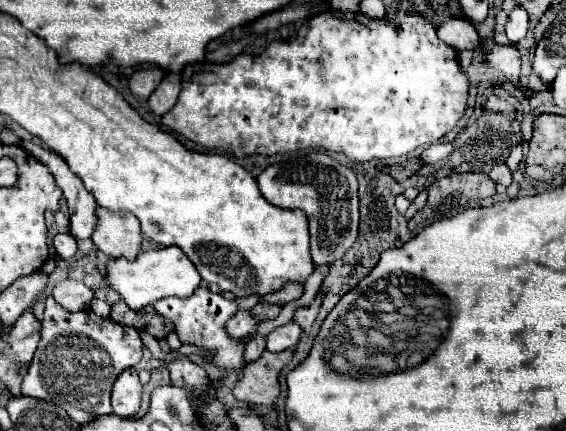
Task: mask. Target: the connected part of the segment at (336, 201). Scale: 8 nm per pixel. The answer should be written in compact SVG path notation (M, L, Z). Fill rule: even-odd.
M312 152L288 162L272 164L256 178L262 196L282 210L302 210L310 222L310 254L316 266L334 264L352 248L358 234L358 182L356 174L330 158Z

